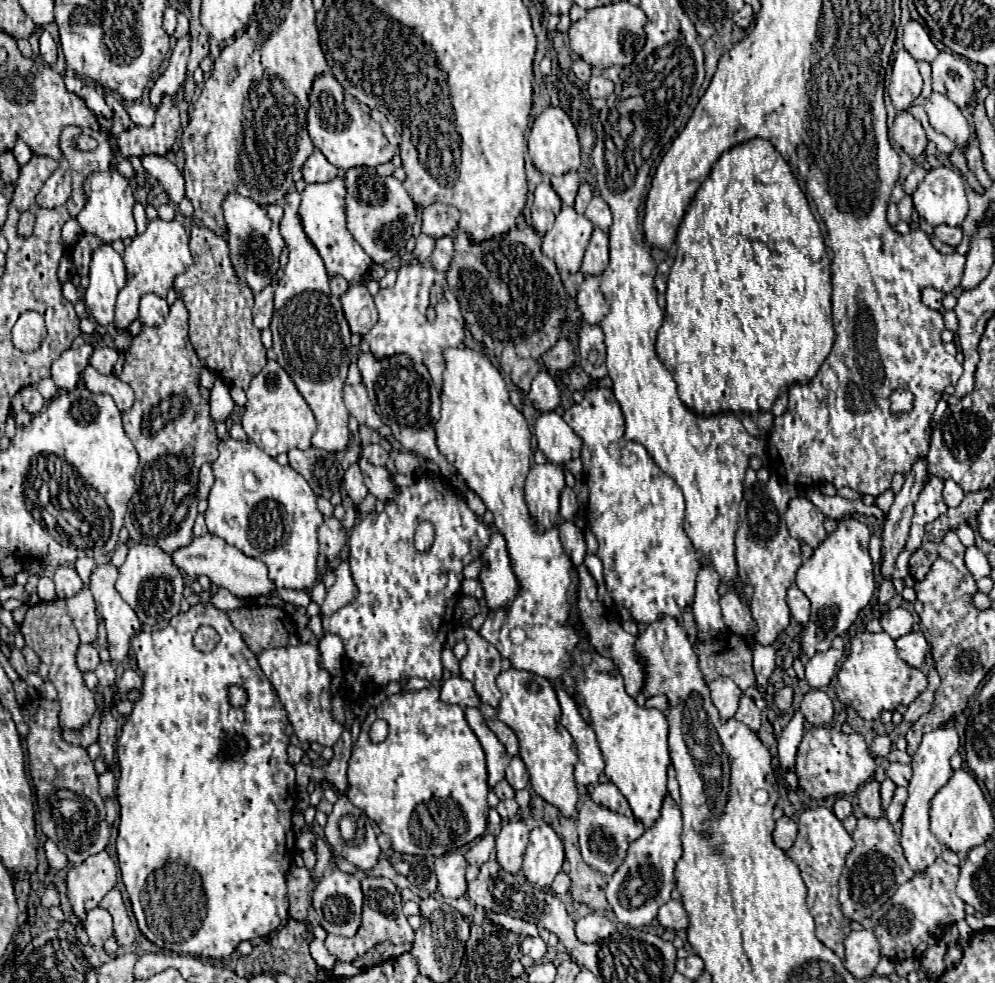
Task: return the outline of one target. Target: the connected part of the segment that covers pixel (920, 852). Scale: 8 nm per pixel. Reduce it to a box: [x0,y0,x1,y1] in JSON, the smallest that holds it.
[902,723,958,873]

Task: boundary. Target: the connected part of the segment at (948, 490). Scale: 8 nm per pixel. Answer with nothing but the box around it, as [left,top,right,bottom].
[944,479,964,507]

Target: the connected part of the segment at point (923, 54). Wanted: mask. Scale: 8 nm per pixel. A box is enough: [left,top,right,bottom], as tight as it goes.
[904,21,940,63]

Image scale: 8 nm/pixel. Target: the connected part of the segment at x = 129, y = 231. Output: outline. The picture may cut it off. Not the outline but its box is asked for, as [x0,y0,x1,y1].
[76,169,136,243]

